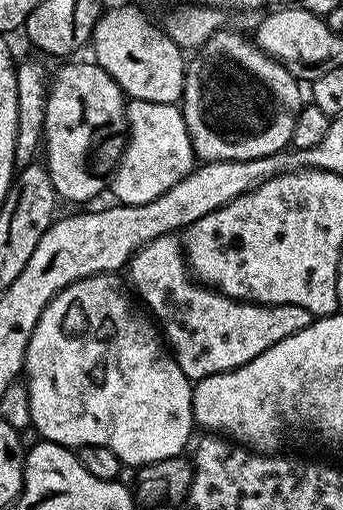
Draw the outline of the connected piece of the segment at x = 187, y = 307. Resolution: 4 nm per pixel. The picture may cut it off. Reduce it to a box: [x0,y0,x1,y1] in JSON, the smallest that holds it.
[127,233,315,380]

